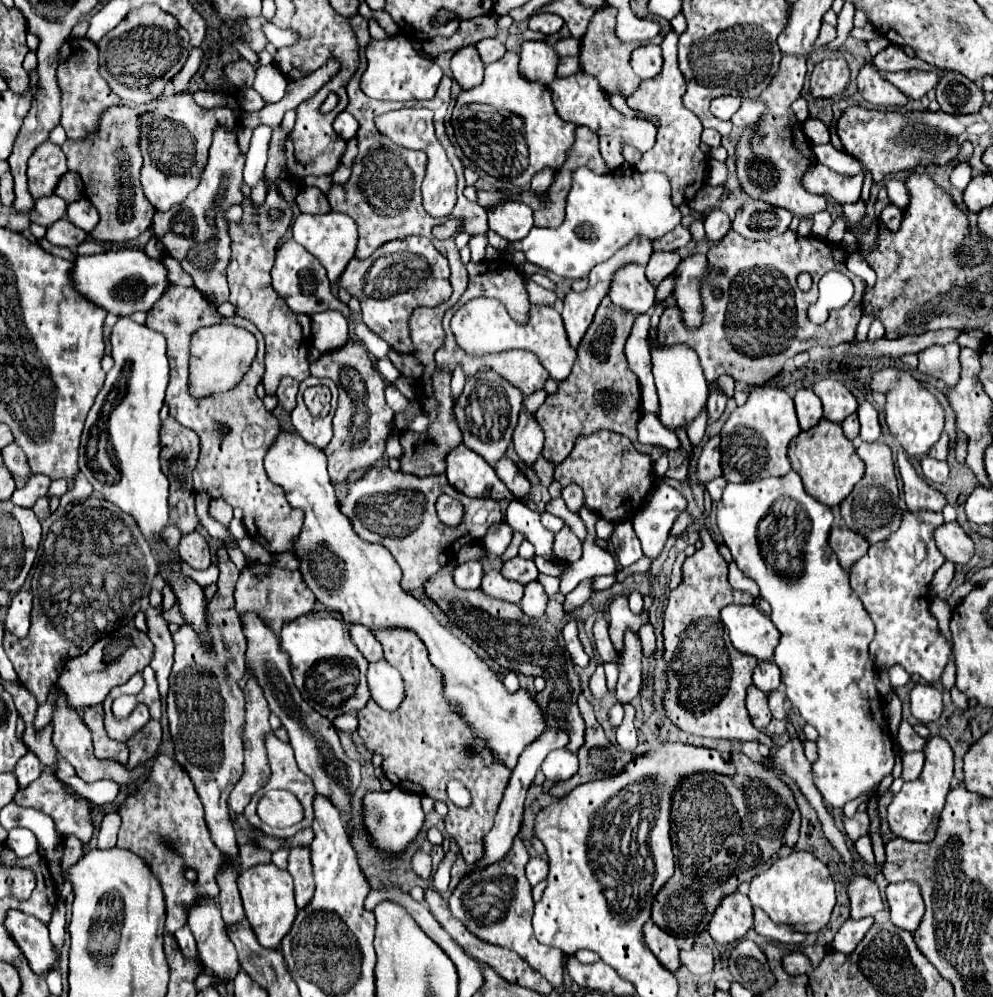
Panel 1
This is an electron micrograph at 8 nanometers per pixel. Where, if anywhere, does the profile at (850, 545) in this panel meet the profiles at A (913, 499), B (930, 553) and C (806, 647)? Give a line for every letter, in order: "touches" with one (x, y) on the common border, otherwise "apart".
A: apart
B: touches (859, 557)
C: touches (834, 551)

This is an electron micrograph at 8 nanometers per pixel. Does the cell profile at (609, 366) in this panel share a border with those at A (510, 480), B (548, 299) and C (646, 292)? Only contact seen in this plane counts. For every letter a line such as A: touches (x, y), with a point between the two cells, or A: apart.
A: apart
B: apart
C: touches (620, 306)

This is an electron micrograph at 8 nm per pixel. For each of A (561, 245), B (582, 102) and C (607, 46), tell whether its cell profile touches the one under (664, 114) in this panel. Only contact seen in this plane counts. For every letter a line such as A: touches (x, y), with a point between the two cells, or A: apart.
A: touches (664, 175)
B: touches (655, 141)
C: touches (635, 89)

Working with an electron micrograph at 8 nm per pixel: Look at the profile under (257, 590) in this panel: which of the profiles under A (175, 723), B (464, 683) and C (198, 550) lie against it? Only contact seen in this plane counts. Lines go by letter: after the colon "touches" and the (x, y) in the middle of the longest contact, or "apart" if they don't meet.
A: touches (233, 596)
B: touches (308, 587)
C: apart

